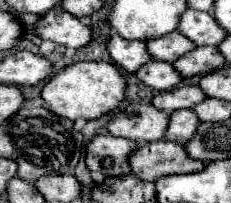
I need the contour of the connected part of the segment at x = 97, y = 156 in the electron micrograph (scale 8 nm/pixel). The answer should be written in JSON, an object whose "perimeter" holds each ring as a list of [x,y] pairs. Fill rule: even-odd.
{"perimeter":[[[109,134],[105,136],[95,136],[87,144],[85,152],[85,164],[89,170],[105,170],[111,166],[113,176],[129,174],[129,164],[127,156],[135,150],[135,142],[127,138],[113,138]]]}

